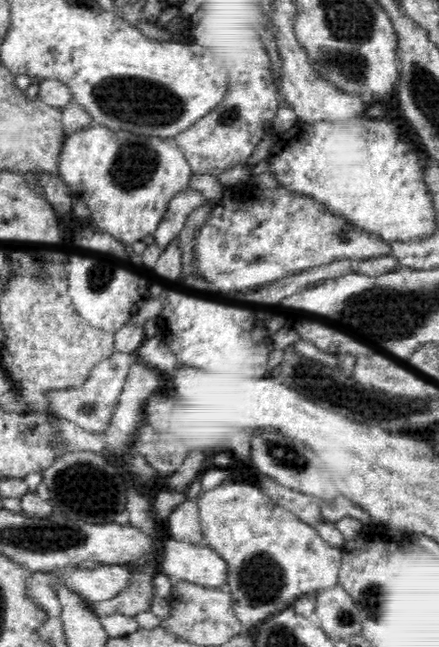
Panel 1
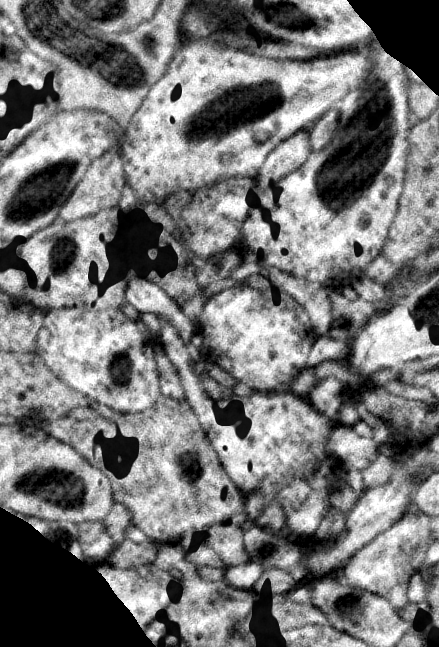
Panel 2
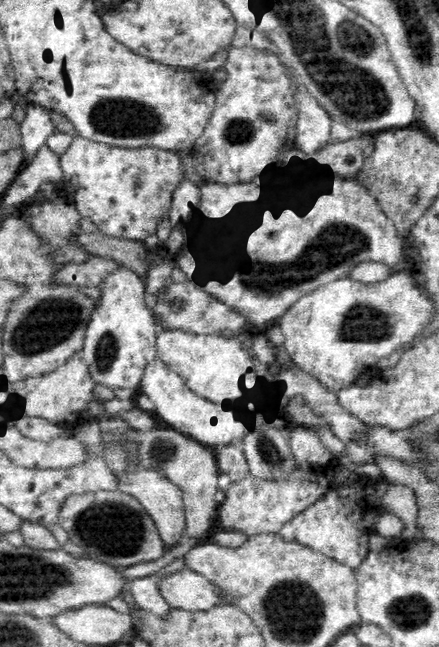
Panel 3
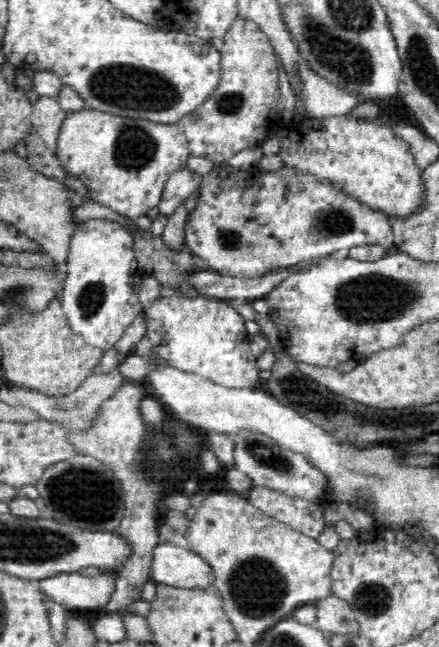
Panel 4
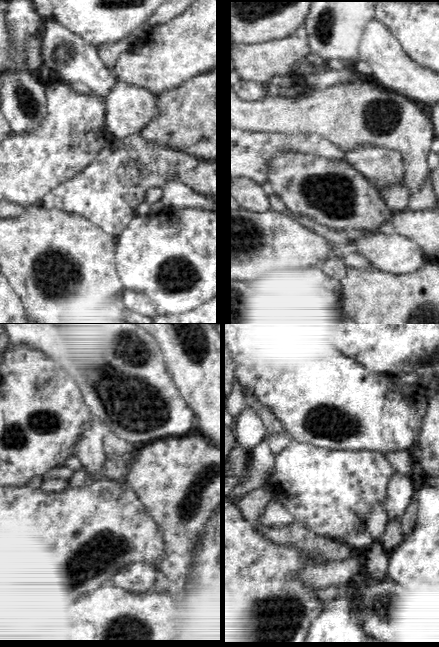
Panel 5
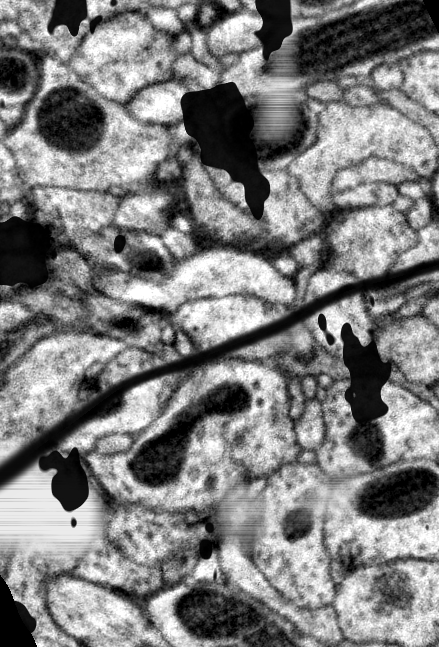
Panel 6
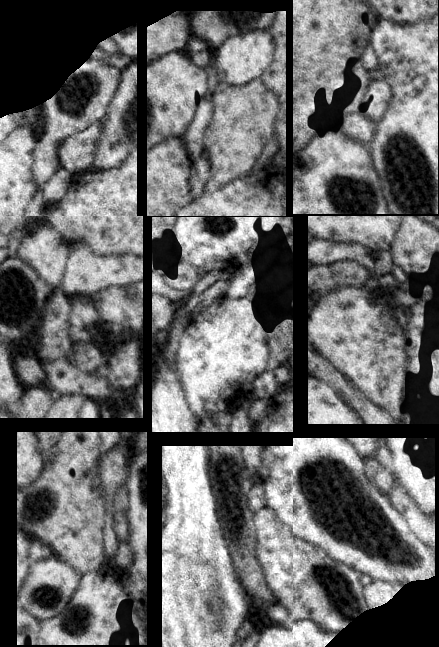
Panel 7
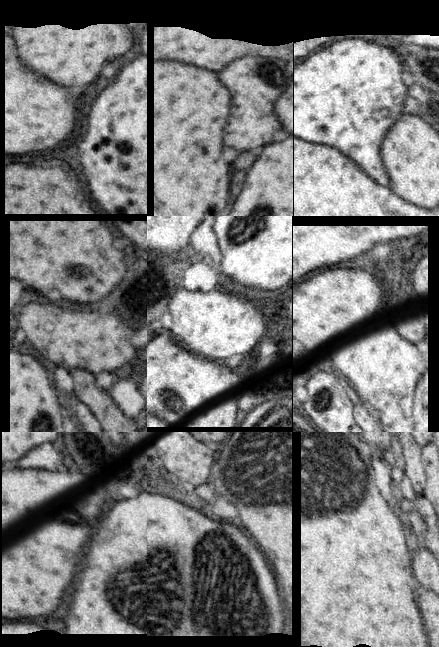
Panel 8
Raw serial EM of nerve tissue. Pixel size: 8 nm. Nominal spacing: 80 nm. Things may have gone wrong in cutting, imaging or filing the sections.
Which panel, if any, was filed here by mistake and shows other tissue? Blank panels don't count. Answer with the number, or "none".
8

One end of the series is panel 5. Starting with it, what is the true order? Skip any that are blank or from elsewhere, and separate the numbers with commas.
5, 3, 6, 4, 1, 7, 2

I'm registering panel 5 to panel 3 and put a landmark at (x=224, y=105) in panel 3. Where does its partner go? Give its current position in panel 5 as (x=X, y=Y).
(x=0, y=411)

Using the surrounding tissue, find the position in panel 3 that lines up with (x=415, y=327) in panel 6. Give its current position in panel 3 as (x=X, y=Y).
(x=54, y=264)

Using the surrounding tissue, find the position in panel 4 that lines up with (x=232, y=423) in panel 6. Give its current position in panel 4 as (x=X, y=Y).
(x=242, y=221)

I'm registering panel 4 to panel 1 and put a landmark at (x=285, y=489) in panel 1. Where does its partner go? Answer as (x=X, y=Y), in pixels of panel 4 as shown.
(x=280, y=503)

